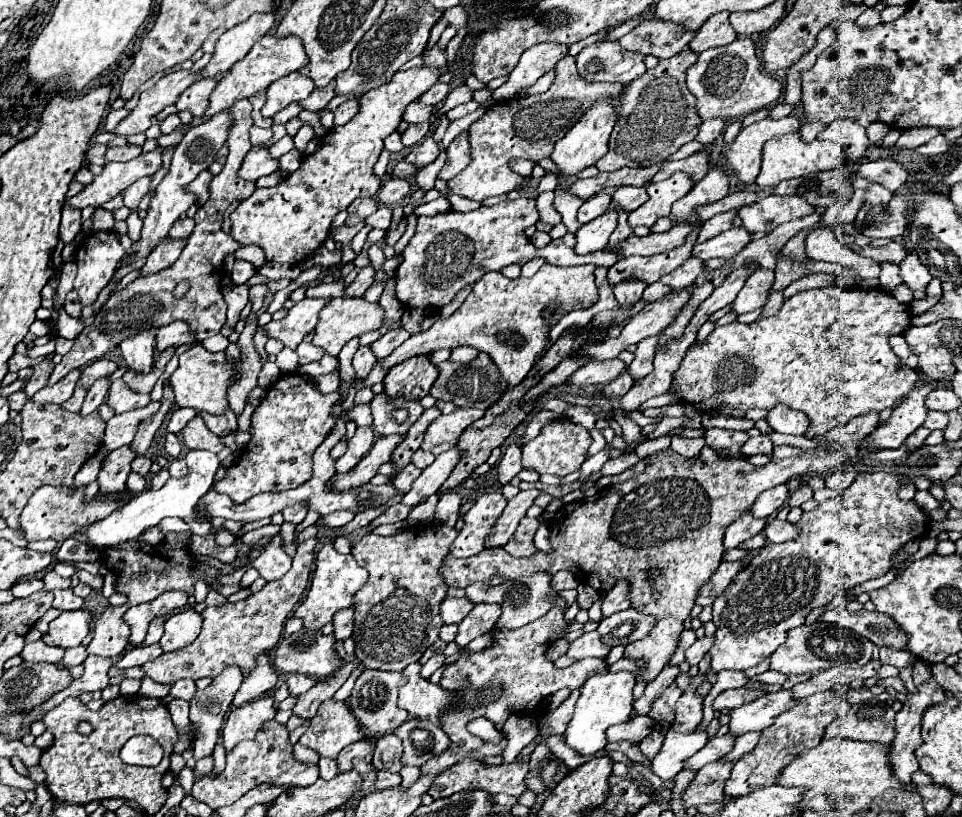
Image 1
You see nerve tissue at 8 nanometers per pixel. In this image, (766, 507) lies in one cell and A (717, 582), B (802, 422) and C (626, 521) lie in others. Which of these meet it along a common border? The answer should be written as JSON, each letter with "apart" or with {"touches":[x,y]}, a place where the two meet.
{"A":"apart","B":"apart","C":{"touches":[766,490]}}

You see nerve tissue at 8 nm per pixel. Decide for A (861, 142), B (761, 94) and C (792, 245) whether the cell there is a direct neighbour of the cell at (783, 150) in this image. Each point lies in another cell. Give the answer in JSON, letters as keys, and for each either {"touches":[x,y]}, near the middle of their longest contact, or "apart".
{"A":{"touches":[831,140]},"B":"apart","C":"apart"}

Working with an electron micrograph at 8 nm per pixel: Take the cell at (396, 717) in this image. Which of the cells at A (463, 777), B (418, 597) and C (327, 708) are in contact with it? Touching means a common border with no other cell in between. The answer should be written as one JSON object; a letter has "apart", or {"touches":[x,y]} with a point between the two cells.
{"A":"apart","B":{"touches":[383,670]},"C":{"touches":[356,719]}}

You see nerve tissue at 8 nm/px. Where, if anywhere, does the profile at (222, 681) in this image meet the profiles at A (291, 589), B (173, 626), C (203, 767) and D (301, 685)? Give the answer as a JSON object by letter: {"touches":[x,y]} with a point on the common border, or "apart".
{"A":{"touches":[229,664]},"B":"apart","C":{"touches":[204,757]},"D":"apart"}

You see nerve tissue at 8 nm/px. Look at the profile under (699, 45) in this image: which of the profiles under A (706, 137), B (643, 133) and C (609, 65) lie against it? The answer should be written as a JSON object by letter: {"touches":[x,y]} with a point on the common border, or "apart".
{"A":"apart","B":{"touches":[692,50]},"C":"apart"}

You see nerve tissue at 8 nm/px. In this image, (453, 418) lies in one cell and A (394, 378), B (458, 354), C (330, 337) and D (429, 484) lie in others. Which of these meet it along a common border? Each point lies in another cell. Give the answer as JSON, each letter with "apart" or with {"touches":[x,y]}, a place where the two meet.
{"A":"apart","B":"apart","C":"apart","D":{"touches":[445,451]}}

